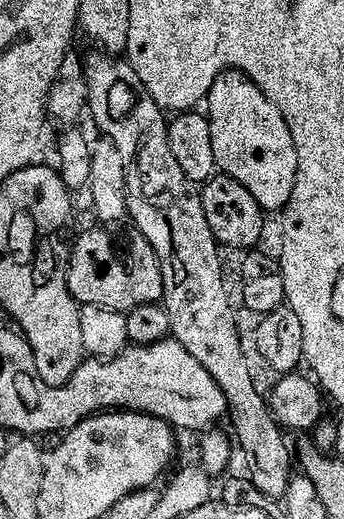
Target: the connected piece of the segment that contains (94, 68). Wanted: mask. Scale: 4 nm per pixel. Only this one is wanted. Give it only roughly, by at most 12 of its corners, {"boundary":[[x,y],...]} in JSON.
{"boundary":[[84,59],[88,111],[160,261],[170,335],[220,385],[245,474],[292,447],[254,384],[220,246],[129,62]]}

